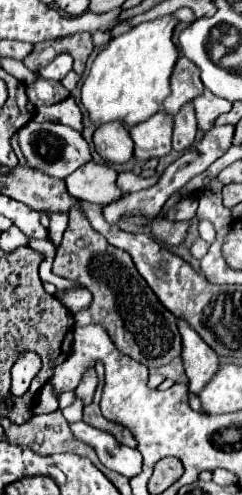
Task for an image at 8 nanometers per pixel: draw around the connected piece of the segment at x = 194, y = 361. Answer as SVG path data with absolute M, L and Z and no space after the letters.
M177 318L177 326L183 340L181 360L189 378L189 390L193 394L199 394L215 374L219 356L215 354L215 350L211 350L211 346L207 346L207 342L203 342L203 338L199 338L199 334L195 334L195 330L191 330L191 324L185 318Z

